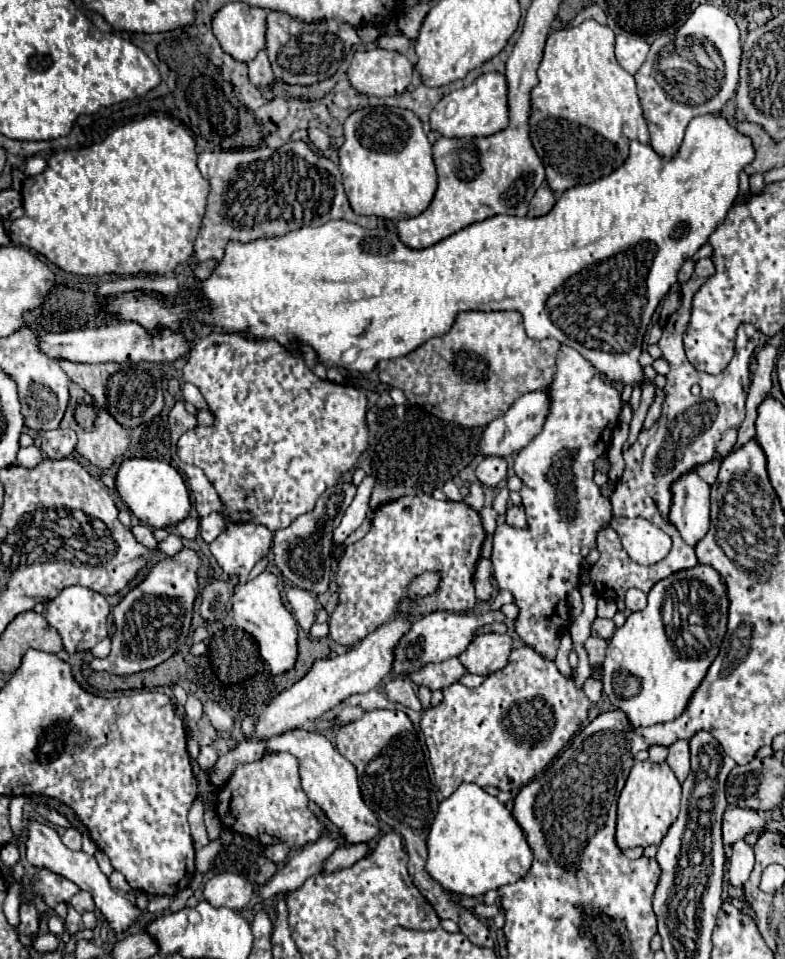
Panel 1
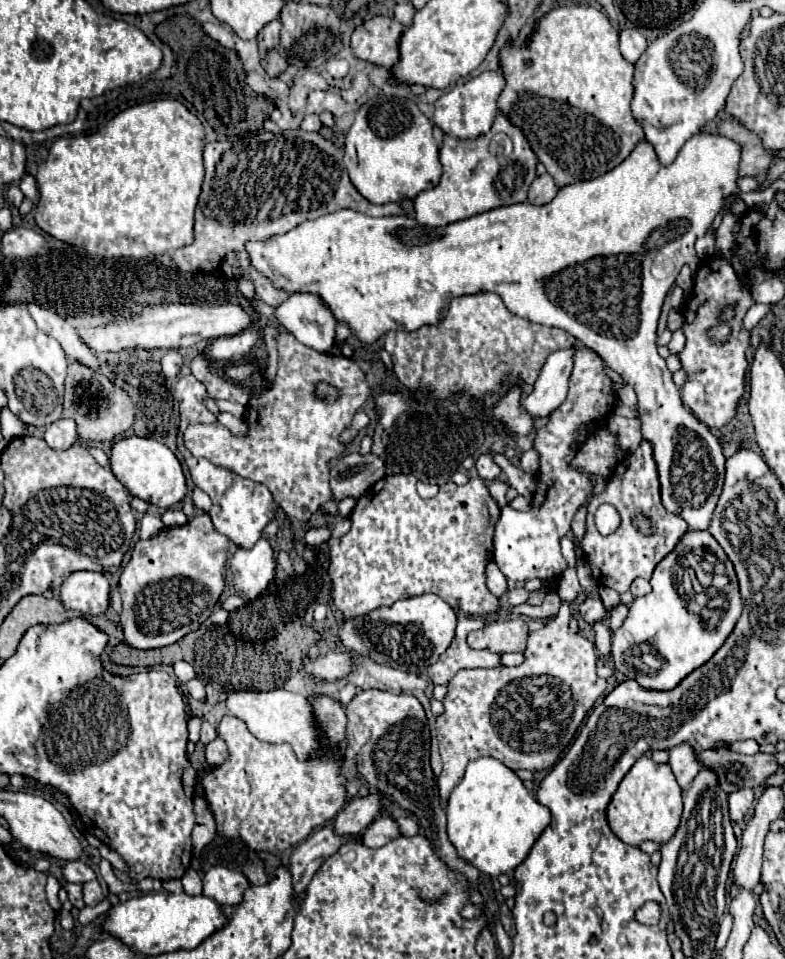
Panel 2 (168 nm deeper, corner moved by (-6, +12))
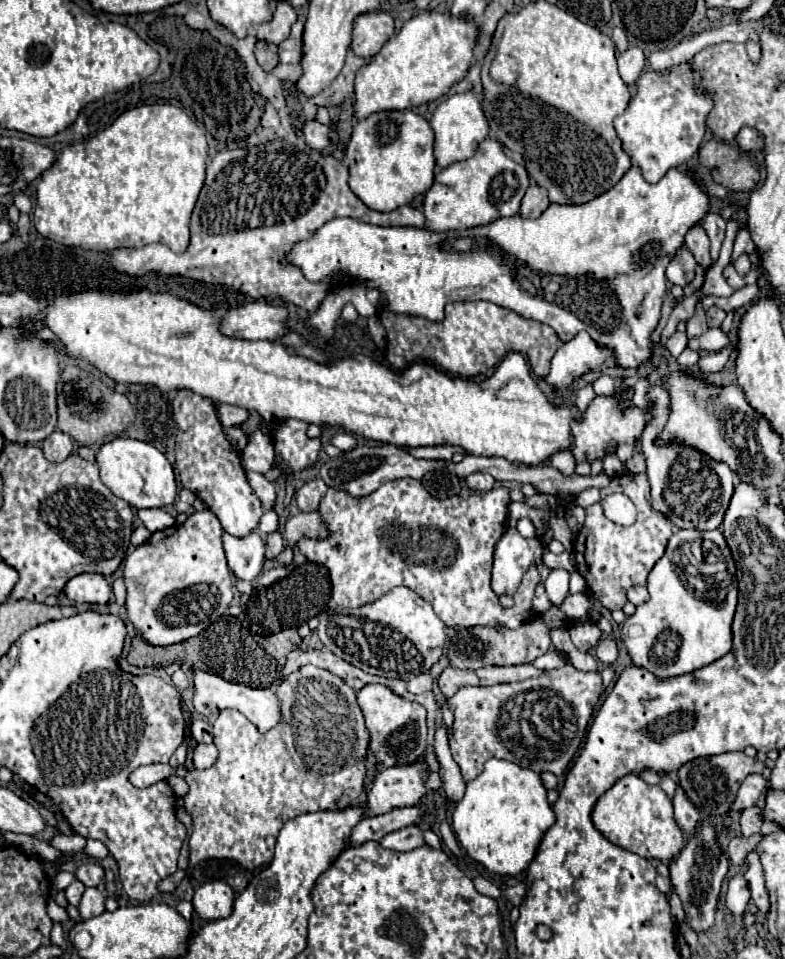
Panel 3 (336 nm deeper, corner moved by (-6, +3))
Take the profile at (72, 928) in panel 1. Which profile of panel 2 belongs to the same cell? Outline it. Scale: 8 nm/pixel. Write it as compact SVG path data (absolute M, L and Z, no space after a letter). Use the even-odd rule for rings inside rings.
M66 883L66 891L68 891L70 903L76 909L82 909L84 907L84 901L82 901L82 885L80 883Z

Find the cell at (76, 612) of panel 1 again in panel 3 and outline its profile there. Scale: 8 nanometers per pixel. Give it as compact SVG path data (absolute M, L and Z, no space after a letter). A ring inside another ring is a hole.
M80 574L80 576L74 576L66 584L64 594L74 604L100 606L100 604L108 604L108 600L112 596L112 588L106 582L106 578L100 574Z

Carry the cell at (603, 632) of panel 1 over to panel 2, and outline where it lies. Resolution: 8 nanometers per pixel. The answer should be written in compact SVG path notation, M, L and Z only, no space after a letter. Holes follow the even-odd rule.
M586 599L580 607L578 607L578 613L580 617L586 621L586 623L596 623L596 621L602 621L606 617L606 607L602 605L600 599Z

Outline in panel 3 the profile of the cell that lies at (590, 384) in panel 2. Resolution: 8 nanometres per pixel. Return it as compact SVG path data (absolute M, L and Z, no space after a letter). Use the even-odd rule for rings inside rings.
M516 526L506 528L494 550L494 568L492 568L492 590L500 594L514 594L522 576L530 566L542 560L546 544L542 538L524 538Z

